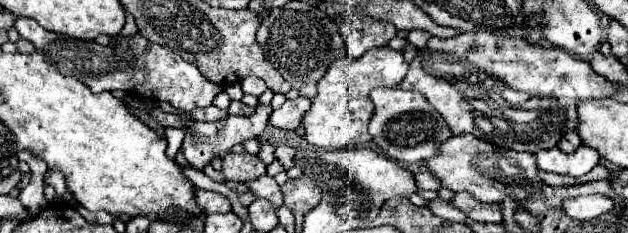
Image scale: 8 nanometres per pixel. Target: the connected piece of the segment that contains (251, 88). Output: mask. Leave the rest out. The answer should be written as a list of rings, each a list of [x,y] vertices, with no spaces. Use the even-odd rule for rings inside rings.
[[[246,77],[240,85],[242,85],[242,91],[244,93],[256,95],[256,97],[260,97],[266,91],[266,83],[260,77]]]

